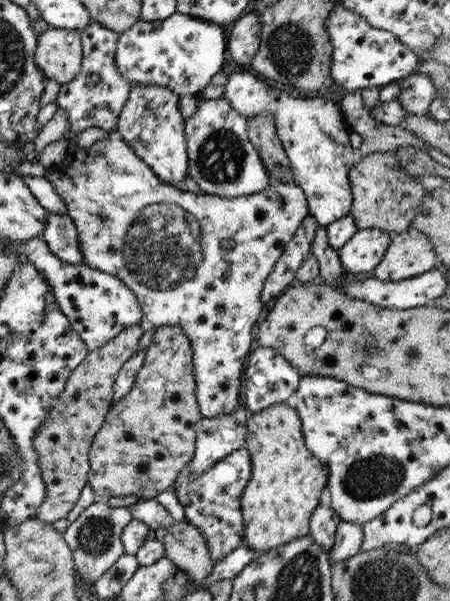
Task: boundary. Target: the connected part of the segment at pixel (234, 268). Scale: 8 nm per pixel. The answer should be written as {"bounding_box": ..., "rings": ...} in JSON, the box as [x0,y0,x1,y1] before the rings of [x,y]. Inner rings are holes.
{"bounding_box":[46,130,308,418],"rings":[[[118,130],[108,132],[103,138],[97,139],[88,147],[70,146],[65,153],[64,159],[55,166],[50,166],[46,171],[46,180],[56,188],[56,194],[62,198],[66,205],[68,216],[76,226],[80,252],[83,263],[95,270],[105,271],[120,278],[136,295],[142,309],[144,323],[148,326],[175,325],[181,327],[190,340],[193,347],[193,366],[196,382],[197,402],[204,418],[218,418],[224,414],[231,414],[238,405],[238,389],[242,385],[242,373],[244,373],[244,361],[250,353],[250,345],[254,339],[254,326],[259,323],[264,303],[259,300],[264,282],[278,258],[282,256],[286,245],[290,243],[294,233],[304,222],[308,213],[308,205],[305,195],[295,183],[272,183],[266,190],[250,196],[225,197],[208,195],[196,195],[186,188],[171,189],[166,182],[156,176],[148,164],[136,155],[135,149],[121,136]]]}

